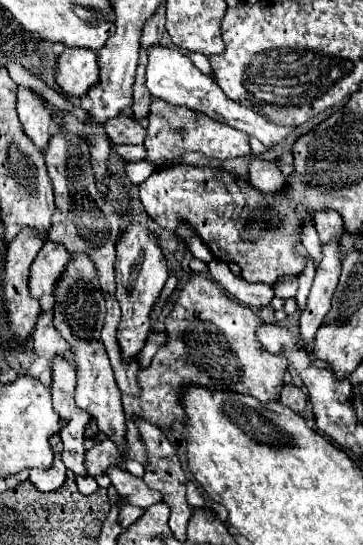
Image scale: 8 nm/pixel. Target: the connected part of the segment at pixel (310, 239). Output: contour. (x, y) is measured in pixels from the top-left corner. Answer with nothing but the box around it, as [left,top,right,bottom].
[302,221,322,263]

